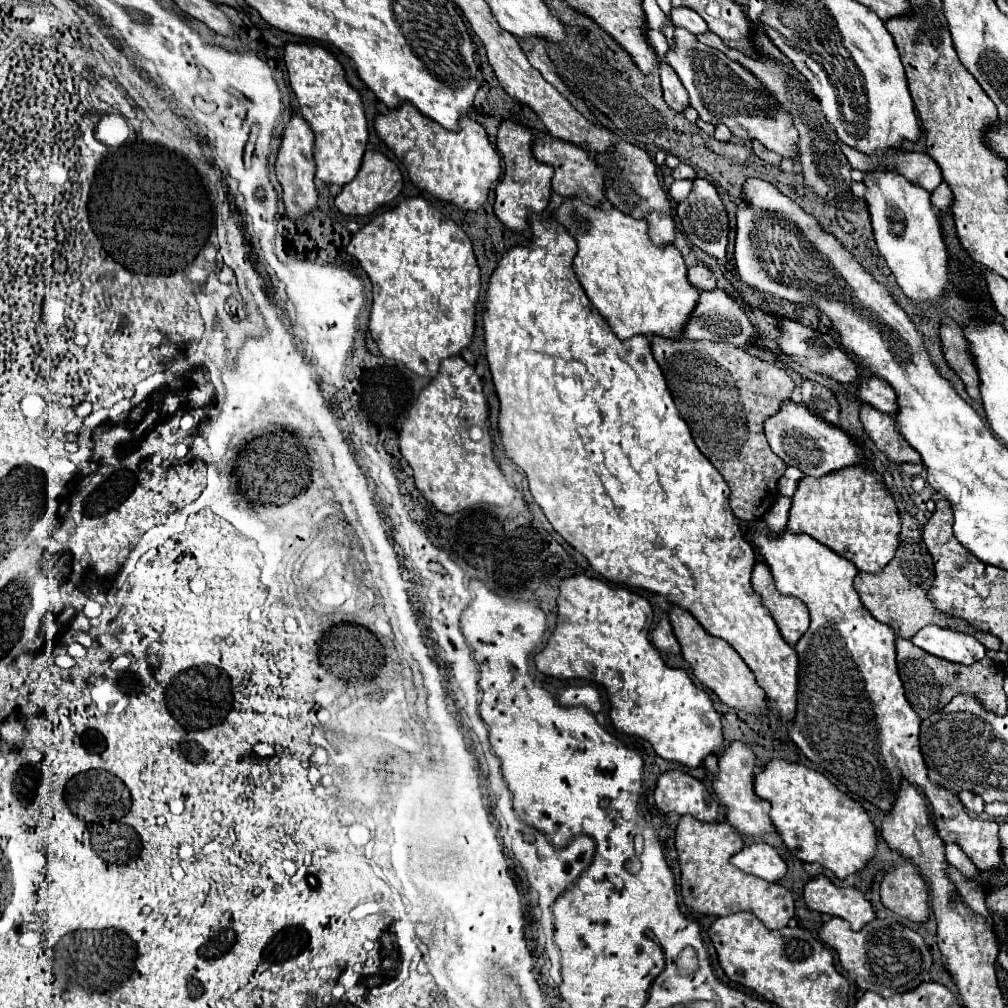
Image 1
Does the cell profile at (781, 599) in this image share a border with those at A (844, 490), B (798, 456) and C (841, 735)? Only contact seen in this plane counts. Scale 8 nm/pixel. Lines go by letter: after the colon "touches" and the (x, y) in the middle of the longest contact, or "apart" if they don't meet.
A: apart
B: apart
C: touches (791, 595)

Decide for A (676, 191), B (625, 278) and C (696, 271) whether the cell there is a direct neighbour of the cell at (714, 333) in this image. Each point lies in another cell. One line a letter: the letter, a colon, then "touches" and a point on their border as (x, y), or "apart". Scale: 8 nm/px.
A: apart
B: touches (690, 313)
C: touches (707, 290)

